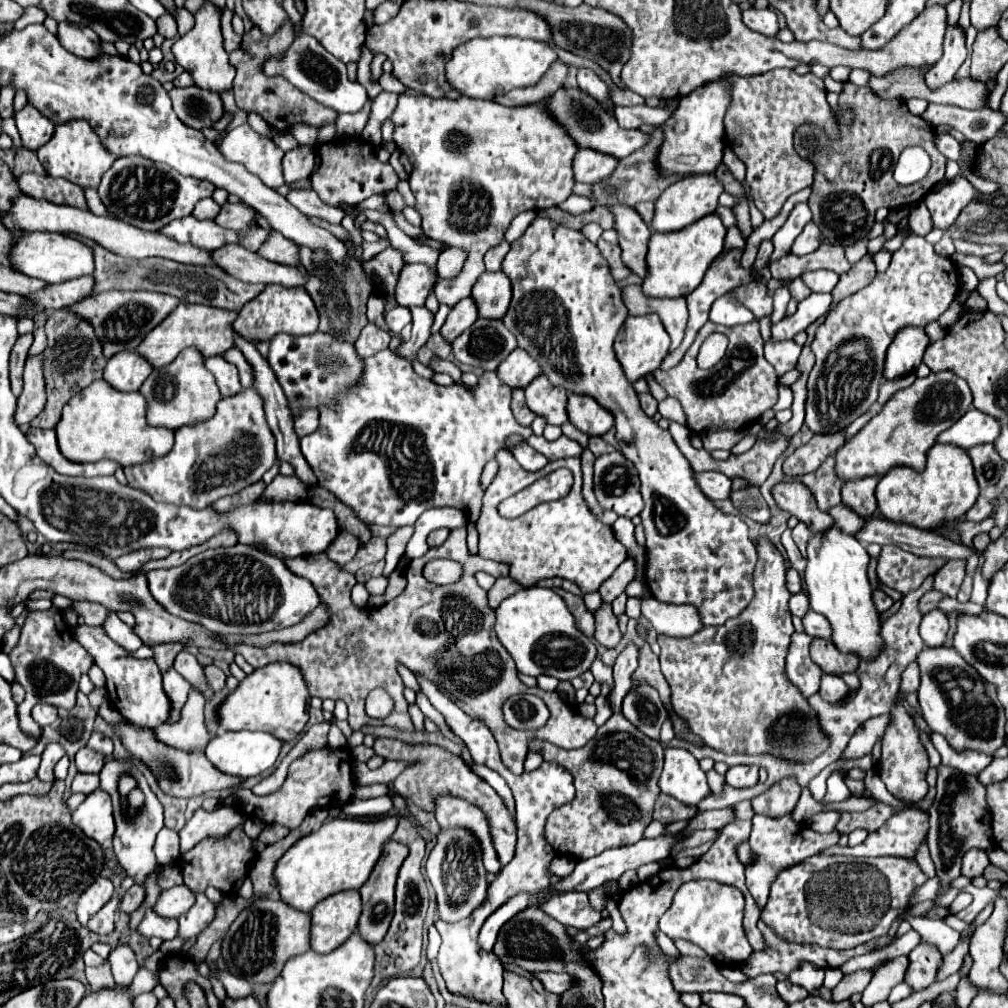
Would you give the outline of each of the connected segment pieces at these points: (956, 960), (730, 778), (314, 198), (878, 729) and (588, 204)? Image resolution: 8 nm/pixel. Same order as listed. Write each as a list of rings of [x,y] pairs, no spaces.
[[[971,936],[961,938],[955,949],[943,957],[943,964],[937,972],[936,981],[943,981],[960,970],[965,955],[969,953],[970,938]]]
[[[732,766],[726,772],[726,782],[732,788],[750,788],[758,782],[758,768],[756,766]]]
[[[294,188],[288,192],[286,200],[296,206],[304,216],[318,216],[322,220],[328,220],[332,224],[340,224],[342,218],[344,218],[344,212],[334,208],[334,206],[328,206],[324,204],[318,194],[314,194],[312,188]]]
[[[882,714],[882,716],[866,720],[856,730],[856,734],[852,736],[852,740],[848,742],[848,746],[846,746],[846,750],[844,750],[844,754],[842,754],[840,760],[856,760],[856,758],[862,758],[862,756],[870,754],[872,748],[874,748],[874,744],[878,740],[882,740],[884,730],[886,730],[888,724],[890,724],[890,714]]]
[[[572,194],[570,200],[562,202],[560,206],[564,212],[570,212],[570,214],[584,214],[584,212],[590,212],[594,208],[594,202],[586,196],[578,196],[578,194]]]

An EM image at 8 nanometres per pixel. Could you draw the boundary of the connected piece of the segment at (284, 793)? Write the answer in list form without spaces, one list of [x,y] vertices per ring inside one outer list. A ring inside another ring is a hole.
[[[320,748],[320,750],[312,750],[308,754],[304,754],[302,758],[294,760],[290,764],[290,772],[288,778],[284,782],[284,786],[274,792],[268,794],[264,798],[256,796],[252,790],[246,788],[238,788],[234,794],[238,798],[240,808],[252,818],[260,818],[266,824],[282,824],[290,830],[294,830],[304,816],[314,810],[314,808],[332,808],[332,806],[344,806],[350,798],[376,798],[376,796],[386,796],[388,786],[384,784],[374,784],[374,786],[358,786],[352,780],[352,762],[346,750],[332,750],[332,748]]]

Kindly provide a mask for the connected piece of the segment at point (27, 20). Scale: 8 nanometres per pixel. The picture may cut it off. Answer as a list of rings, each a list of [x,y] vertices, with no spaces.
[[[26,8],[24,14],[22,14],[22,18],[14,24],[14,28],[16,28],[16,30],[22,30],[22,28],[26,28],[28,24],[42,24],[44,18],[46,18],[44,10],[38,10],[38,8]]]

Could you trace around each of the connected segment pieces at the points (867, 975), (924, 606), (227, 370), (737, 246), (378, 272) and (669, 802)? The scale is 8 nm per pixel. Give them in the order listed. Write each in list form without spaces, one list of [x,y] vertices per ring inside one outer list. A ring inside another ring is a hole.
[[[872,968],[872,970],[860,970],[860,972],[844,976],[842,982],[832,990],[832,1000],[834,1002],[842,1002],[842,1000],[848,1000],[852,994],[862,992],[868,986],[868,982],[872,980],[874,970],[876,968]]]
[[[932,590],[932,592],[924,594],[924,598],[920,600],[920,612],[922,612],[922,614],[928,614],[930,610],[938,608],[938,602],[940,602],[942,598],[946,598],[946,596],[944,596],[942,592],[938,592],[938,590]]]
[[[222,356],[206,358],[206,368],[214,374],[222,396],[234,396],[242,390],[242,384],[238,378],[238,368],[234,364],[226,362]]]
[[[732,226],[732,228],[728,228],[728,234],[726,234],[726,244],[724,244],[722,254],[726,254],[728,250],[742,250],[742,248],[744,248],[744,244],[746,244],[746,240],[742,238],[740,230],[738,230],[736,226]]]
[[[390,246],[390,248],[382,250],[378,256],[374,256],[370,262],[366,262],[364,268],[372,268],[372,274],[382,280],[386,292],[392,296],[394,294],[394,288],[396,288],[398,274],[404,268],[404,264],[406,262],[402,258],[402,252]]]
[[[666,794],[658,796],[658,802],[654,804],[654,820],[662,824],[672,824],[678,820],[690,820],[698,810],[692,806],[682,806],[678,800],[668,798]]]

